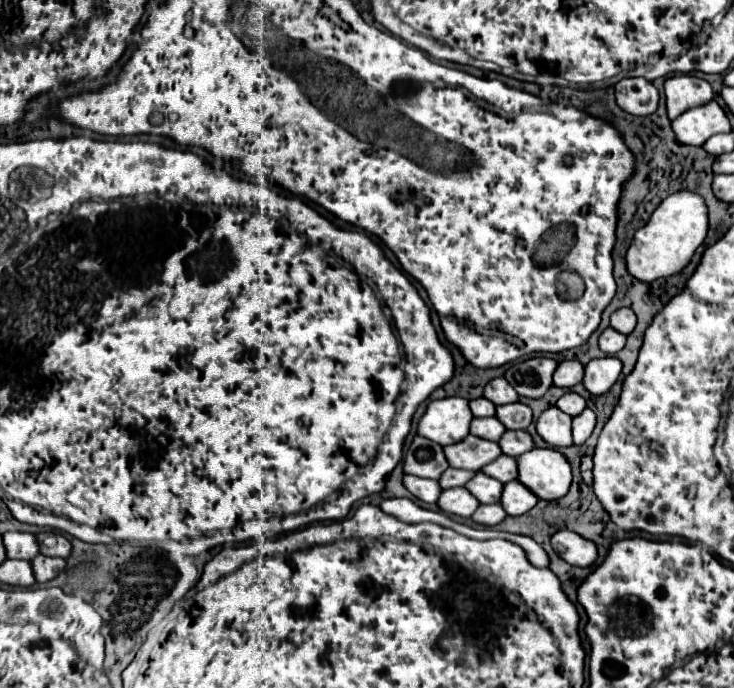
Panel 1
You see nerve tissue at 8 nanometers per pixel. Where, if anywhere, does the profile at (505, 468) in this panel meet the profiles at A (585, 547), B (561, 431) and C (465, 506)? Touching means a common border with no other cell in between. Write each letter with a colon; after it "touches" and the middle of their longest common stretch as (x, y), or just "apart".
A: apart
B: apart
C: apart

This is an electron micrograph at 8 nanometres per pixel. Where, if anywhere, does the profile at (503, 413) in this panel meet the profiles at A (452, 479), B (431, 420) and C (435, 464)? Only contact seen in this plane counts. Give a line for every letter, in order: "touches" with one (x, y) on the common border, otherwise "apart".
A: apart
B: apart
C: apart

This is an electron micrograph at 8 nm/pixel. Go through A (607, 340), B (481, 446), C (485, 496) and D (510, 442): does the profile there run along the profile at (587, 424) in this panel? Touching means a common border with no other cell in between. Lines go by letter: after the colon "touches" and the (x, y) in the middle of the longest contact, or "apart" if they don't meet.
A: apart
B: apart
C: apart
D: apart

